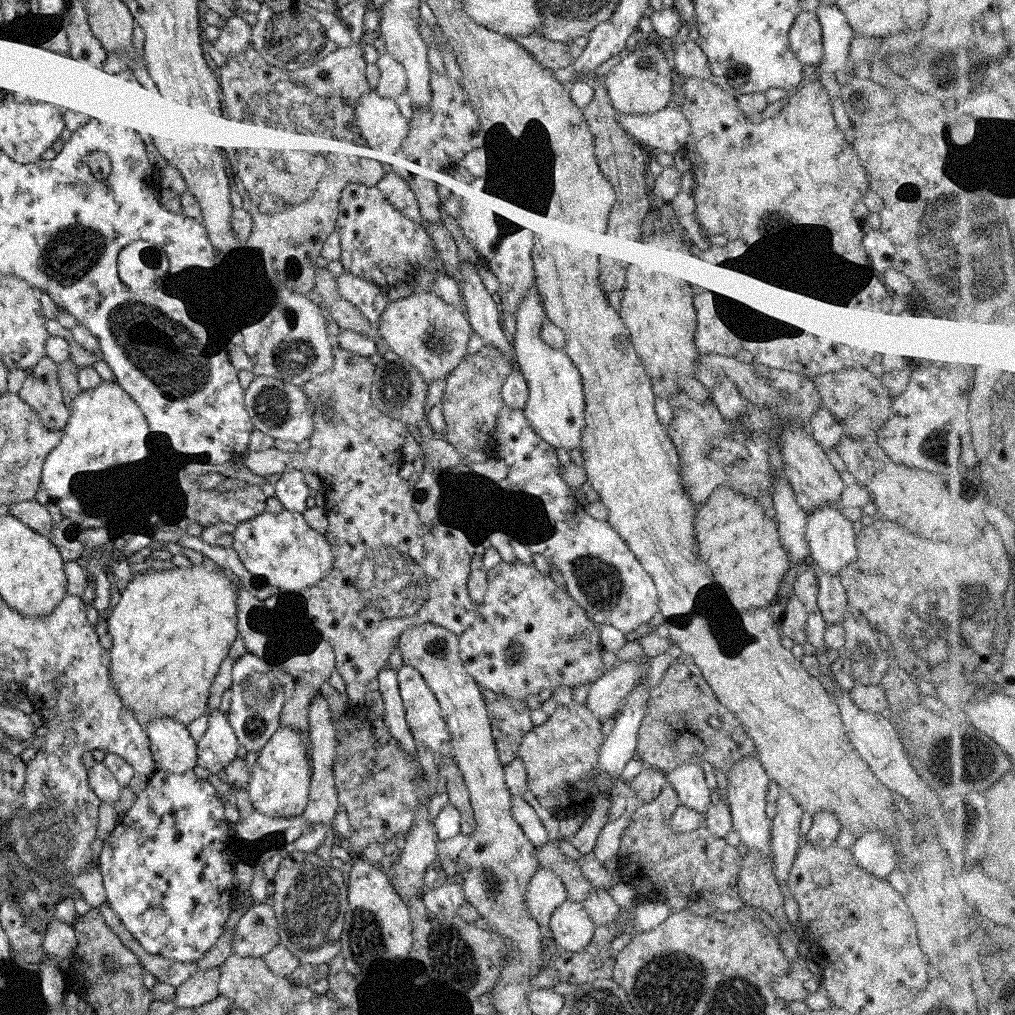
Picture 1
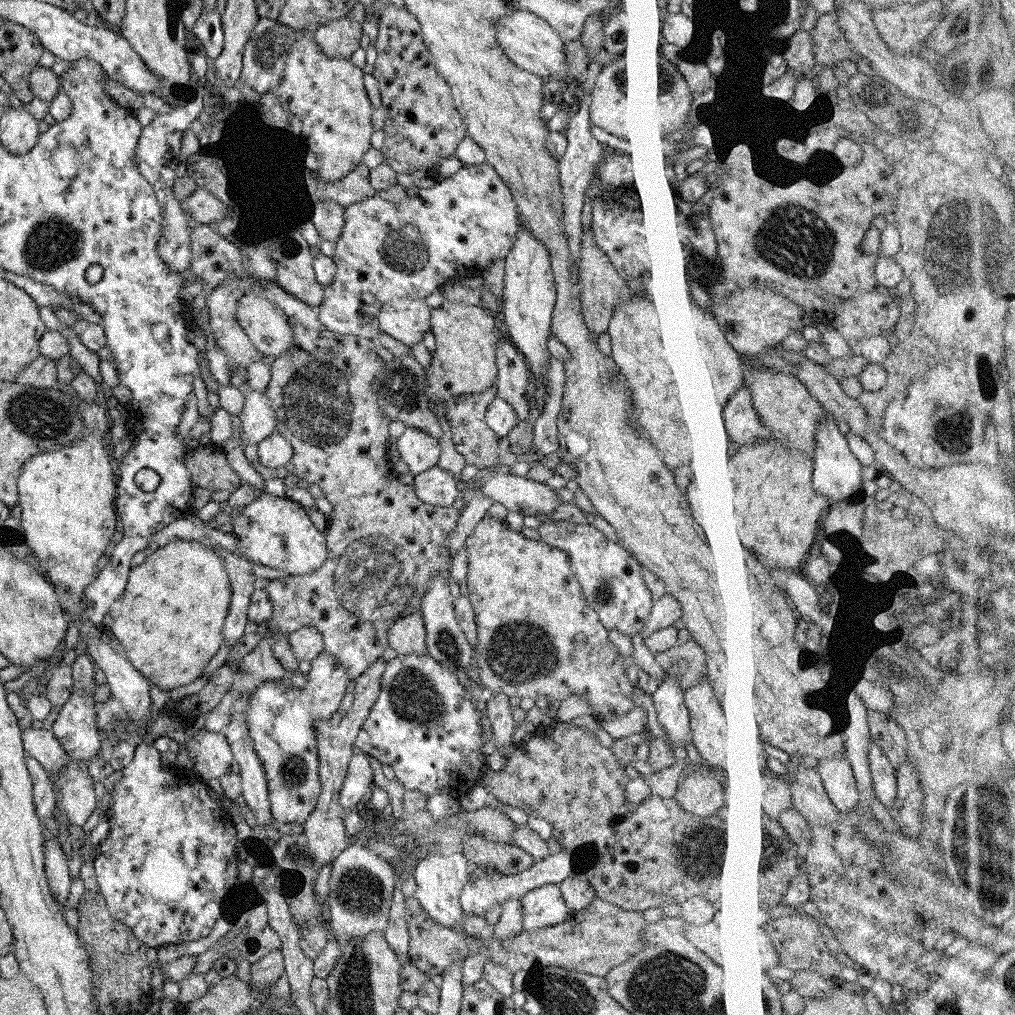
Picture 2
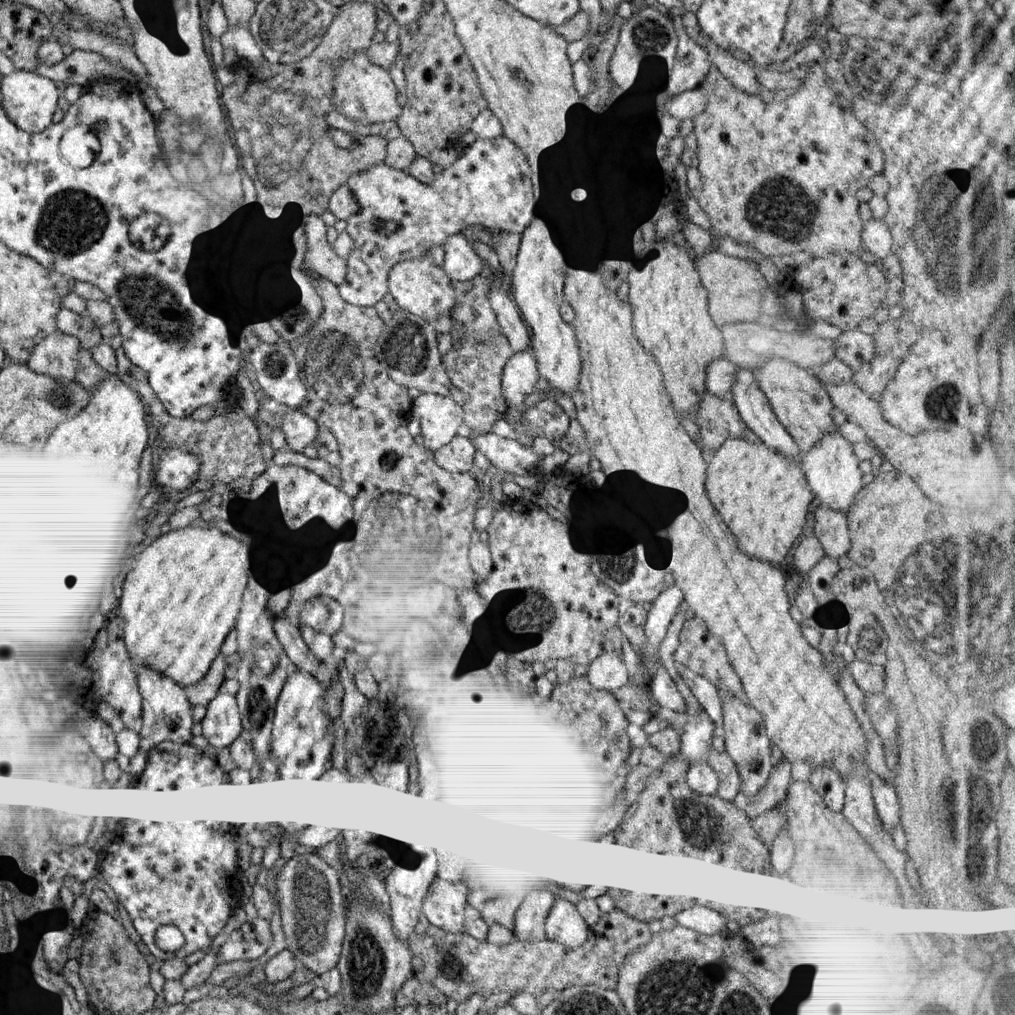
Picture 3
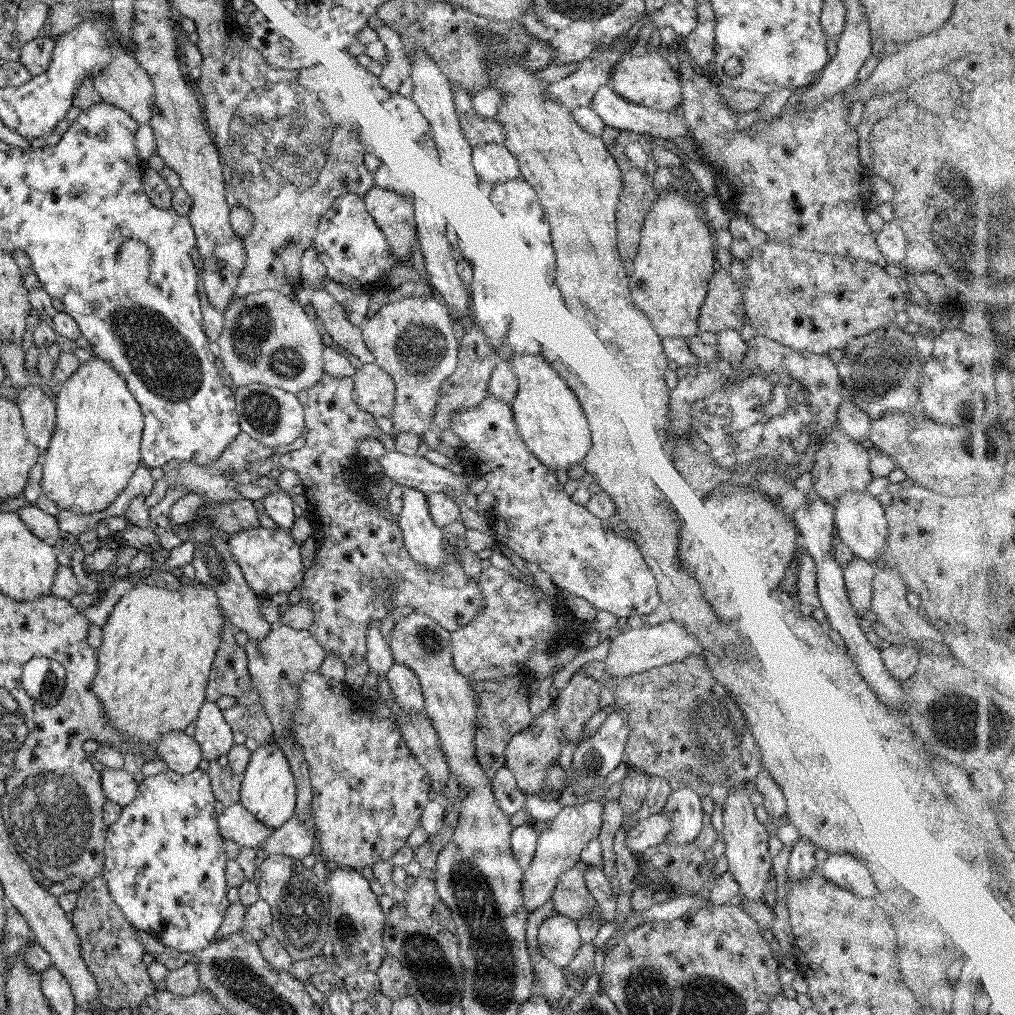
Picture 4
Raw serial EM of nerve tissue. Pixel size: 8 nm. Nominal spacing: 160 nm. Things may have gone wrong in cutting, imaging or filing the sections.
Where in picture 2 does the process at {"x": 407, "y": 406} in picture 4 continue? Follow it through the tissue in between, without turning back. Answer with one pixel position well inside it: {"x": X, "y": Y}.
{"x": 408, "y": 321}

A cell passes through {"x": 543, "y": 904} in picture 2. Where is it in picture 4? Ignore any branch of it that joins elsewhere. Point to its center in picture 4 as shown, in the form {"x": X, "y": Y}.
{"x": 558, "y": 936}

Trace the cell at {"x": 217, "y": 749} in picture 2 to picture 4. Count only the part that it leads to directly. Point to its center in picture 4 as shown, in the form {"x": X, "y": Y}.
{"x": 214, "y": 735}

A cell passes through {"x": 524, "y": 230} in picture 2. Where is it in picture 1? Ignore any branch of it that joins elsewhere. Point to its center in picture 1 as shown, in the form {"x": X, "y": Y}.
{"x": 555, "y": 404}

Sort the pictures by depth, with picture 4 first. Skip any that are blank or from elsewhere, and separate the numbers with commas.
4, 1, 3, 2

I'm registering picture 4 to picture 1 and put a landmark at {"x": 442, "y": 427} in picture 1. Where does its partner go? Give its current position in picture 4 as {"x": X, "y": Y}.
{"x": 423, "y": 433}

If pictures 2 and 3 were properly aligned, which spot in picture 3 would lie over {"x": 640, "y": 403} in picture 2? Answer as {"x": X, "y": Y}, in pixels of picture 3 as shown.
{"x": 657, "y": 379}

